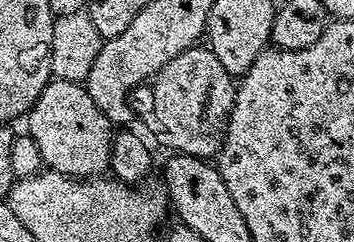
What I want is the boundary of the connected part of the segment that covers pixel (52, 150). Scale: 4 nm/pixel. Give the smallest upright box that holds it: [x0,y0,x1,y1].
[25,77,112,178]

